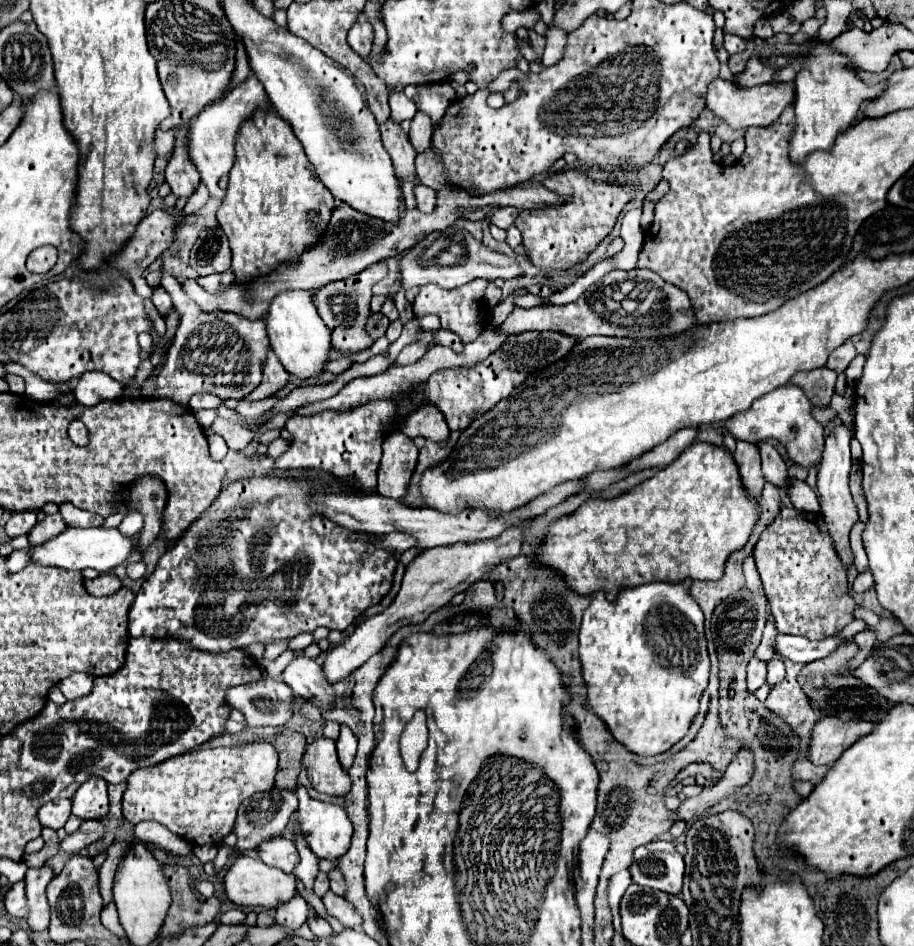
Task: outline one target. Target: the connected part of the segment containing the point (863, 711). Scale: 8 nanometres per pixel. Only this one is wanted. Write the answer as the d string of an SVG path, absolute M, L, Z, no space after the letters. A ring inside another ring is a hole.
M848 642L844 646L840 646L836 652L832 652L830 656L822 658L822 660L814 660L810 664L806 664L798 676L798 682L802 686L802 690L806 692L810 706L814 708L814 712L818 712L818 716L838 716L838 720L870 720L874 724L878 724L880 720L886 718L886 714L890 712L890 708L894 706L890 700L878 696L874 692L874 688L866 688L866 684L862 684L852 670L842 672L842 666L846 666L854 656L858 654L858 646L854 642Z

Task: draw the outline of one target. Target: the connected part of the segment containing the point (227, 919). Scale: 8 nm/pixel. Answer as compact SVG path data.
M234 908L234 910L220 914L220 922L224 922L224 924L236 924L236 922L242 922L244 918L246 918L246 912L242 912L240 908Z

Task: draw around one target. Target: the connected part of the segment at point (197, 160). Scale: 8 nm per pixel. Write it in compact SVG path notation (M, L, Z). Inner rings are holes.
M250 76L248 80L240 82L236 88L232 88L224 98L208 104L190 124L188 128L188 154L192 164L198 168L202 184L208 188L212 198L222 198L224 192L218 186L218 180L226 176L234 164L234 136L242 124L256 108L270 108L268 96L264 92L264 86L258 82L256 76Z

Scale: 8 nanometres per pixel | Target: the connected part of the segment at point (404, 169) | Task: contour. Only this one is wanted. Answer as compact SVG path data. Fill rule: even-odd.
M392 120L384 122L380 126L380 132L382 132L382 144L394 164L394 172L398 176L398 182L402 184L406 180L416 180L416 168L414 168L416 150L410 144L408 136Z

